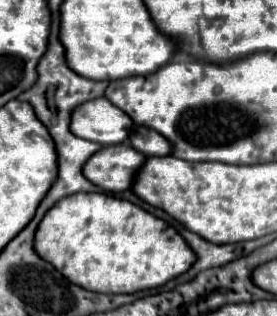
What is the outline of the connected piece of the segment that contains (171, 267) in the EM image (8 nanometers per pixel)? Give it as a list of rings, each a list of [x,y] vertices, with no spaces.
[[[102,192],[62,198],[42,218],[34,246],[60,274],[100,294],[132,294],[158,288],[196,262],[194,250],[176,228],[128,200]]]

